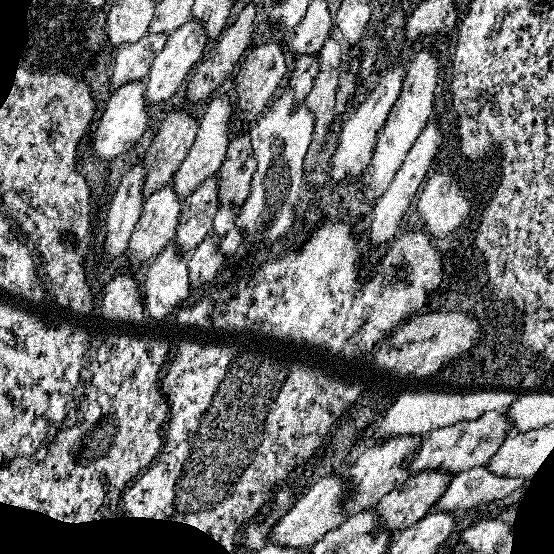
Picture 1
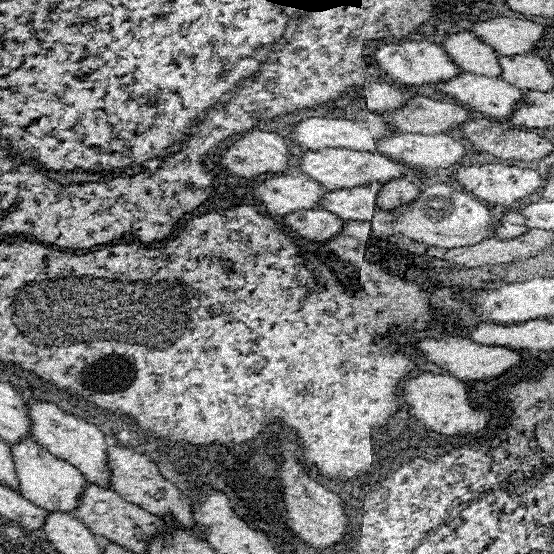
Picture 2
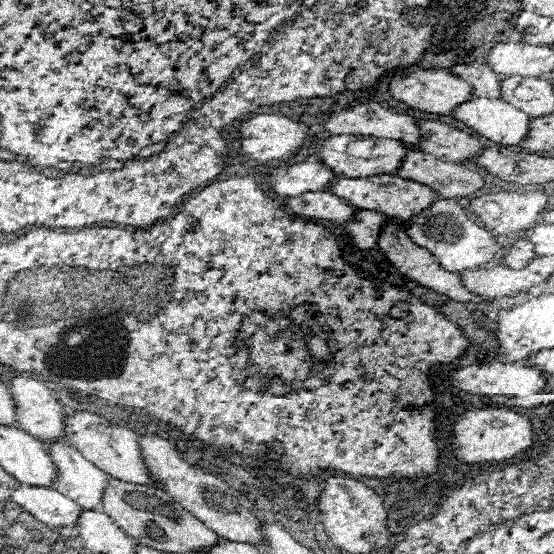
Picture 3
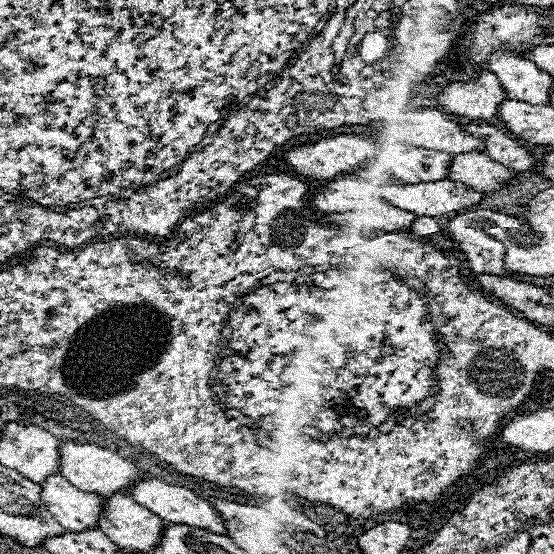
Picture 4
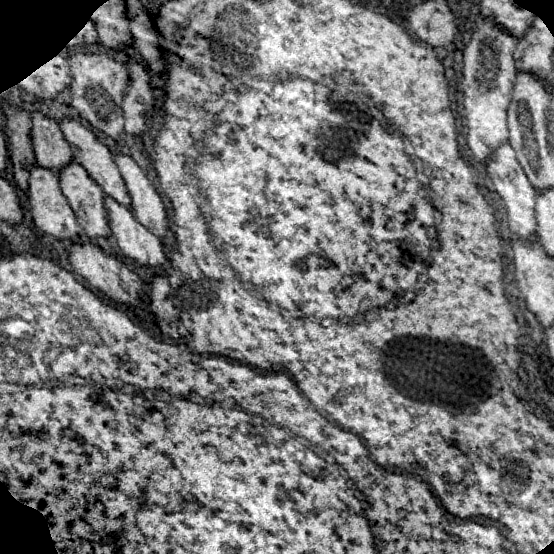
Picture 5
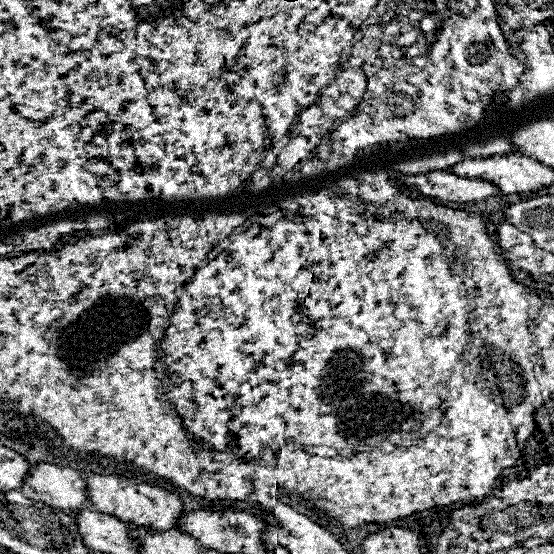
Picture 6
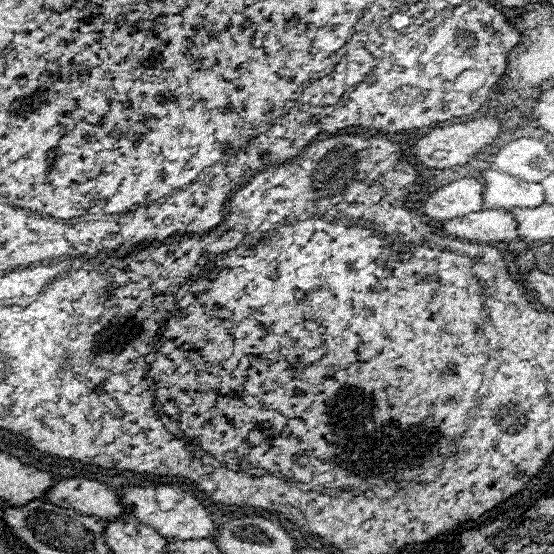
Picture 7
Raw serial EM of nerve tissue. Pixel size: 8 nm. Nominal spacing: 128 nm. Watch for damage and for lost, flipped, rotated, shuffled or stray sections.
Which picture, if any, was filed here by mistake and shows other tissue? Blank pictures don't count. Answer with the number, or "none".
none

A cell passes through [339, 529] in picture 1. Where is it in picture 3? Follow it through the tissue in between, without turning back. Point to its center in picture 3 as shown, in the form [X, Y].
[76, 477]

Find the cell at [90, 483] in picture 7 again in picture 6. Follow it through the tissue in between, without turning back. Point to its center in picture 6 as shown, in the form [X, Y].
[64, 488]

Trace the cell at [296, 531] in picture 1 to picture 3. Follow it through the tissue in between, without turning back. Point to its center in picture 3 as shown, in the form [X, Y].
[115, 448]

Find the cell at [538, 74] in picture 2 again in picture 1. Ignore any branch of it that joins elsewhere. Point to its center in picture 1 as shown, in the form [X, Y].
[172, 12]

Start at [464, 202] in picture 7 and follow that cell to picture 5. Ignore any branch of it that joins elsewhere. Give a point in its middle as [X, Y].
[141, 243]

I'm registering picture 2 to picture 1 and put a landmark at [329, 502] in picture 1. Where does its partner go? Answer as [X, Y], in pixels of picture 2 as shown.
[65, 423]

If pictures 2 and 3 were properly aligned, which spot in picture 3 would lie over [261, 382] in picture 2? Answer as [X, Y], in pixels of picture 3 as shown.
[246, 362]

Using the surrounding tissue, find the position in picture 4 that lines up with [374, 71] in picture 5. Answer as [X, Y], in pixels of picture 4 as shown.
[397, 472]

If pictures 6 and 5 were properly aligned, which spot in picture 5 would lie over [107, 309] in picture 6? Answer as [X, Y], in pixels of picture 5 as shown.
[411, 377]

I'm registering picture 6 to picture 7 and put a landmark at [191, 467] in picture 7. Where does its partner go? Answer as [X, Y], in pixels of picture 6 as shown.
[186, 468]

